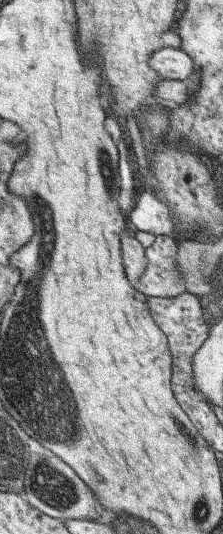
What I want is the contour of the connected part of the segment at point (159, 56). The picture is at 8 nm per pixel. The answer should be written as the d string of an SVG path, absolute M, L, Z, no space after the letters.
M163 47L150 54L147 64L161 76L161 79L181 80L184 79L181 71L185 69L185 63L191 65L189 57L180 48Z

